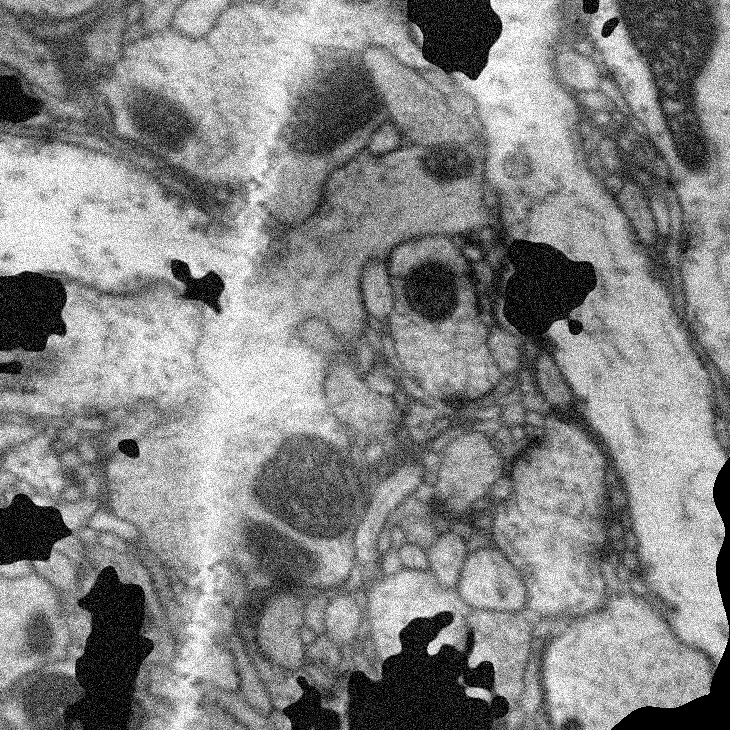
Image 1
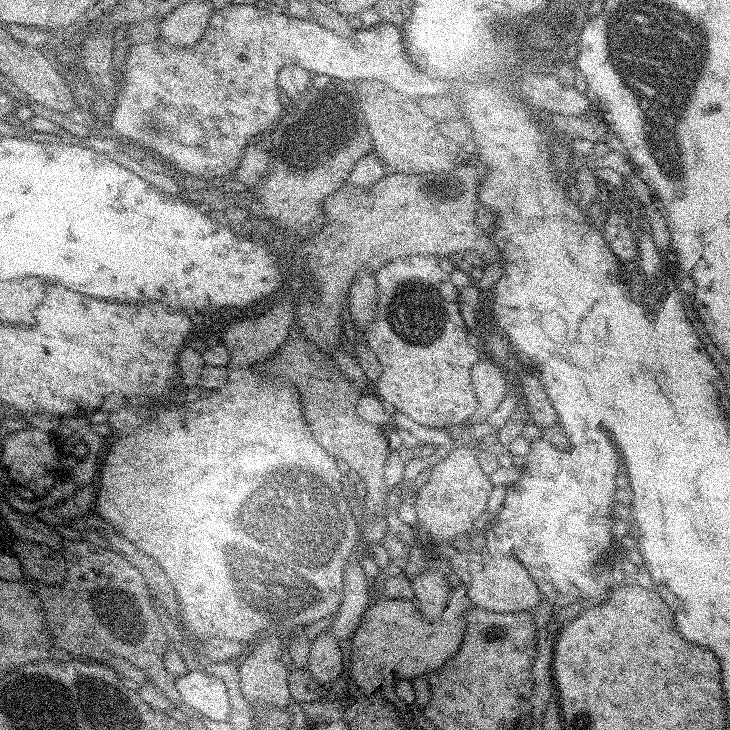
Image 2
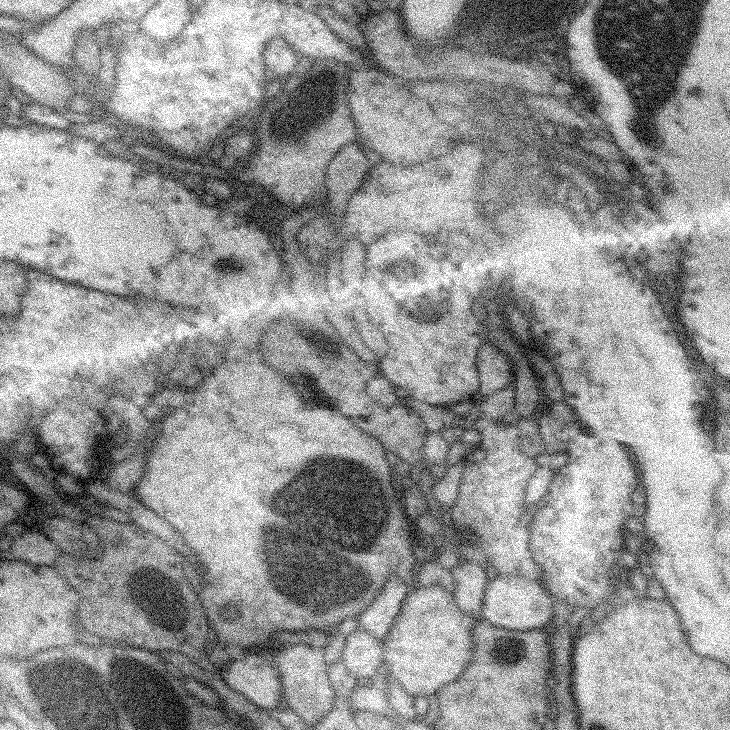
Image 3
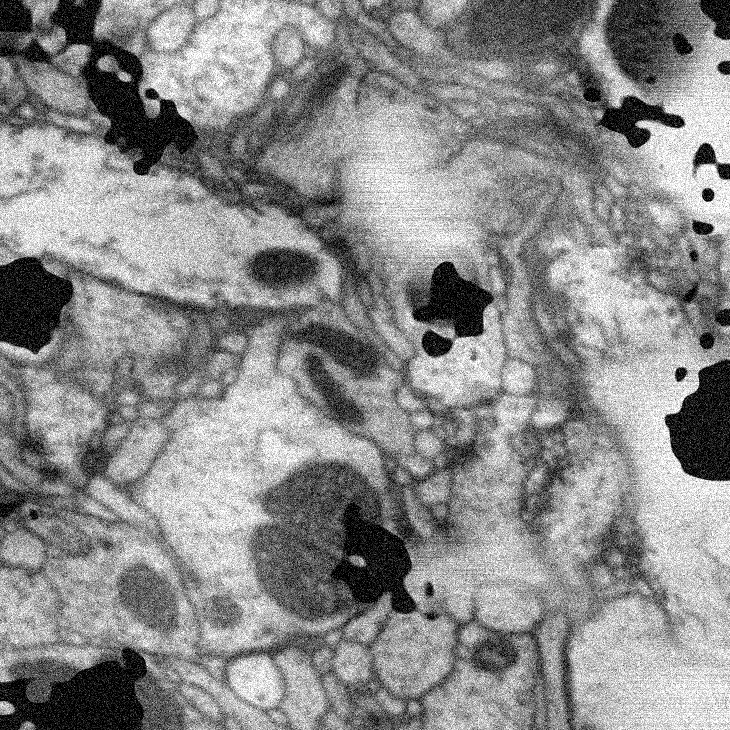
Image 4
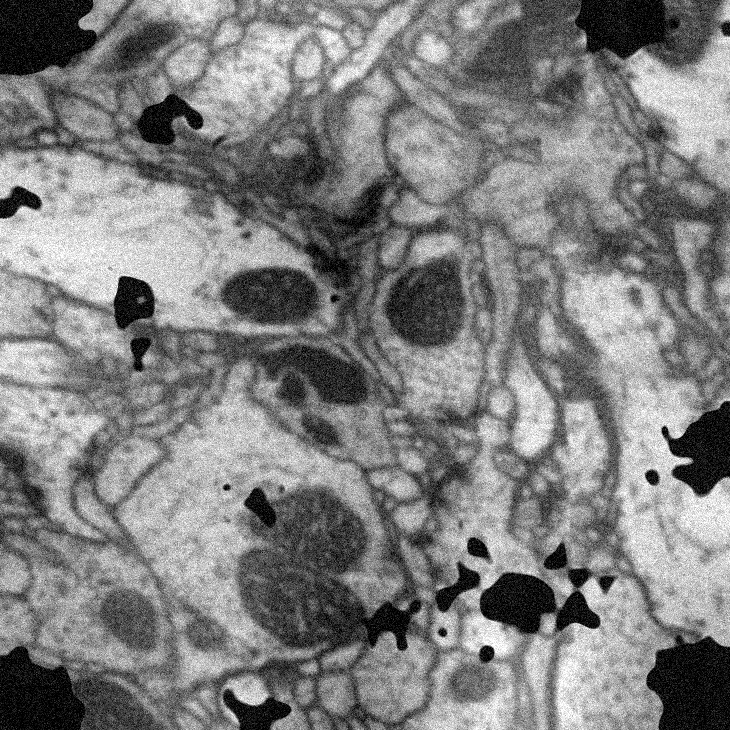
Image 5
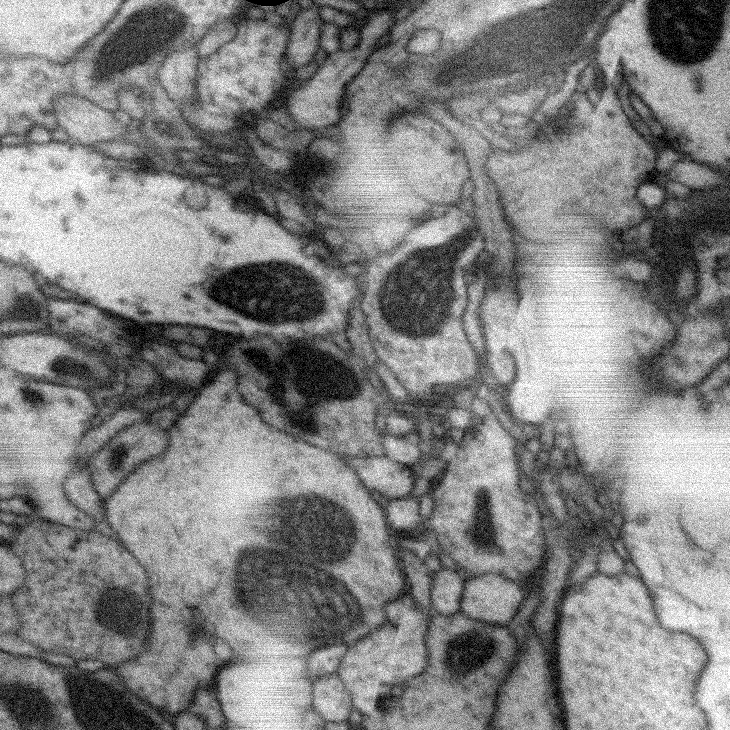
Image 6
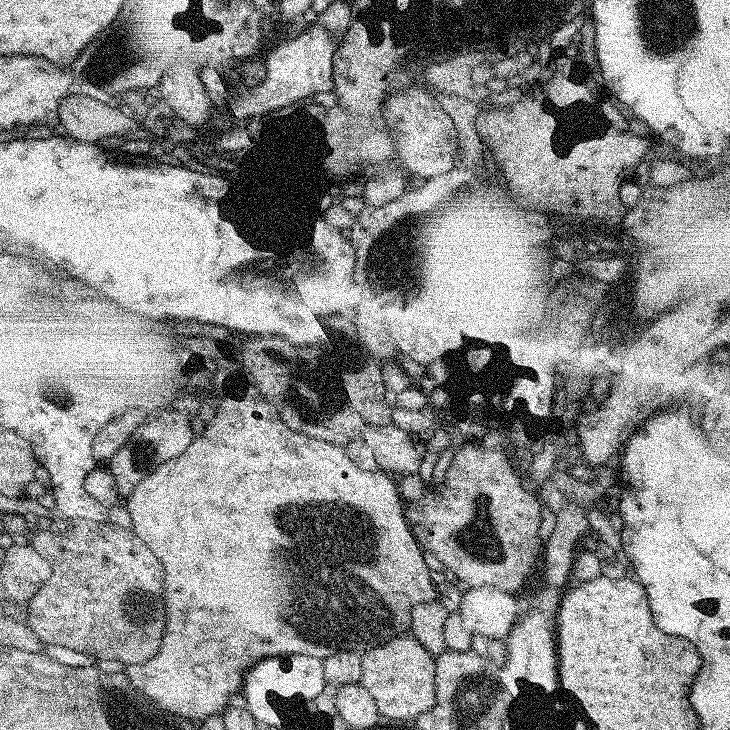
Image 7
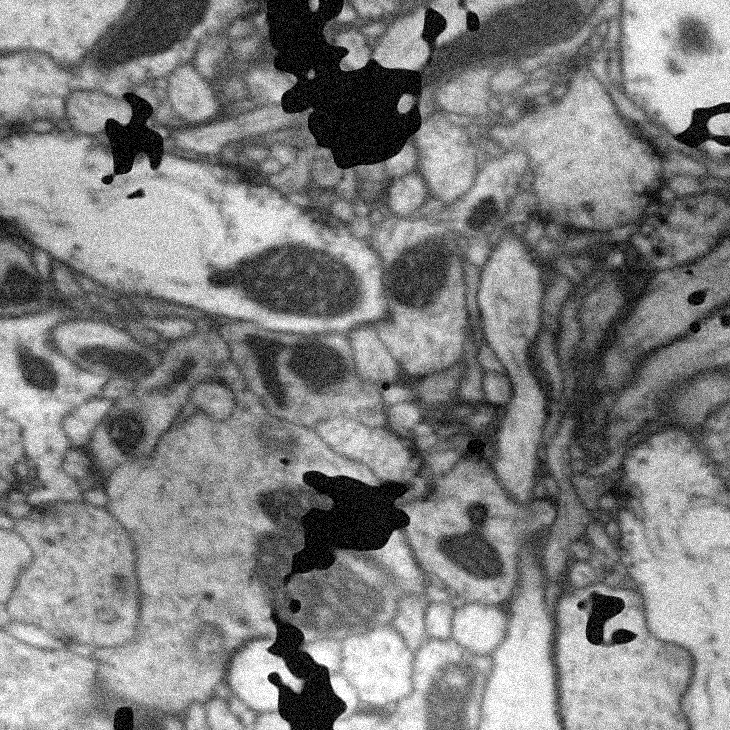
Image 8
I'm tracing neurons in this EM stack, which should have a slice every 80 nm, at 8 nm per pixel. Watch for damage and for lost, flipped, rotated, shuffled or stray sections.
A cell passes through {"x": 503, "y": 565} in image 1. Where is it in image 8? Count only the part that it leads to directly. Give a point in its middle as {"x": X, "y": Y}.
{"x": 479, "y": 628}

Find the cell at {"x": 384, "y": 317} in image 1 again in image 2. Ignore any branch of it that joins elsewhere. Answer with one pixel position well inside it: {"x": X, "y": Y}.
{"x": 363, "y": 300}

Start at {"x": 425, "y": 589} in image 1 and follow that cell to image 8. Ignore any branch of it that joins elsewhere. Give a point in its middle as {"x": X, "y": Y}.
{"x": 380, "y": 665}

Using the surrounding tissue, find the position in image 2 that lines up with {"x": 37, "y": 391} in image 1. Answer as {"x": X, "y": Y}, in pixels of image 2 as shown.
{"x": 28, "y": 394}

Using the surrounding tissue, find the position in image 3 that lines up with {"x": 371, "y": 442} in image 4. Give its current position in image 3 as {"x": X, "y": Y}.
{"x": 380, "y": 442}

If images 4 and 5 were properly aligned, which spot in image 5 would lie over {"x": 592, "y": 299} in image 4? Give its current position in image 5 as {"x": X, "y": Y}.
{"x": 572, "y": 277}

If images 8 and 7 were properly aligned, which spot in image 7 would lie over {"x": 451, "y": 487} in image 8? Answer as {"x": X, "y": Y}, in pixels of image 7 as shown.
{"x": 456, "y": 477}

